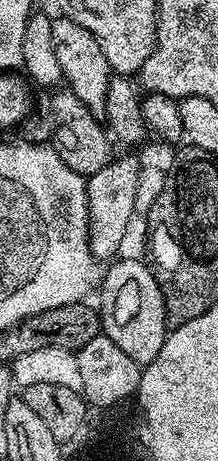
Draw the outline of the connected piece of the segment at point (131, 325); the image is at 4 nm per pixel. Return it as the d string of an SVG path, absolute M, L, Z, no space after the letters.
M118 257L112 263L114 266L110 270L108 268L104 271L104 278L99 287L101 329L108 338L115 340L115 344L119 344L119 348L123 348L123 352L127 352L127 356L131 356L131 360L135 360L144 368L148 366L151 360L155 360L155 356L159 356L159 348L163 348L165 343L167 333L165 301L163 300L161 285L158 284L157 277L146 263L144 266L137 258L120 258Z

